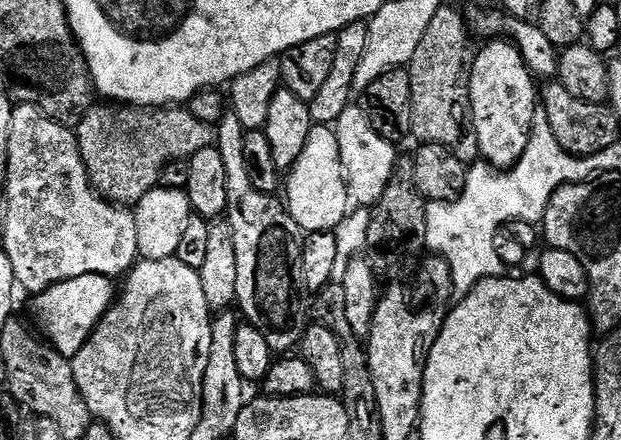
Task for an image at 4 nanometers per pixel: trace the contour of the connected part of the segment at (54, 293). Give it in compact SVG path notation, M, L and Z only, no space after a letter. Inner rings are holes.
M85 275L60 281L47 291L33 296L34 319L41 338L58 350L65 359L73 360L74 354L85 345L96 325L116 298L115 280L108 275Z

